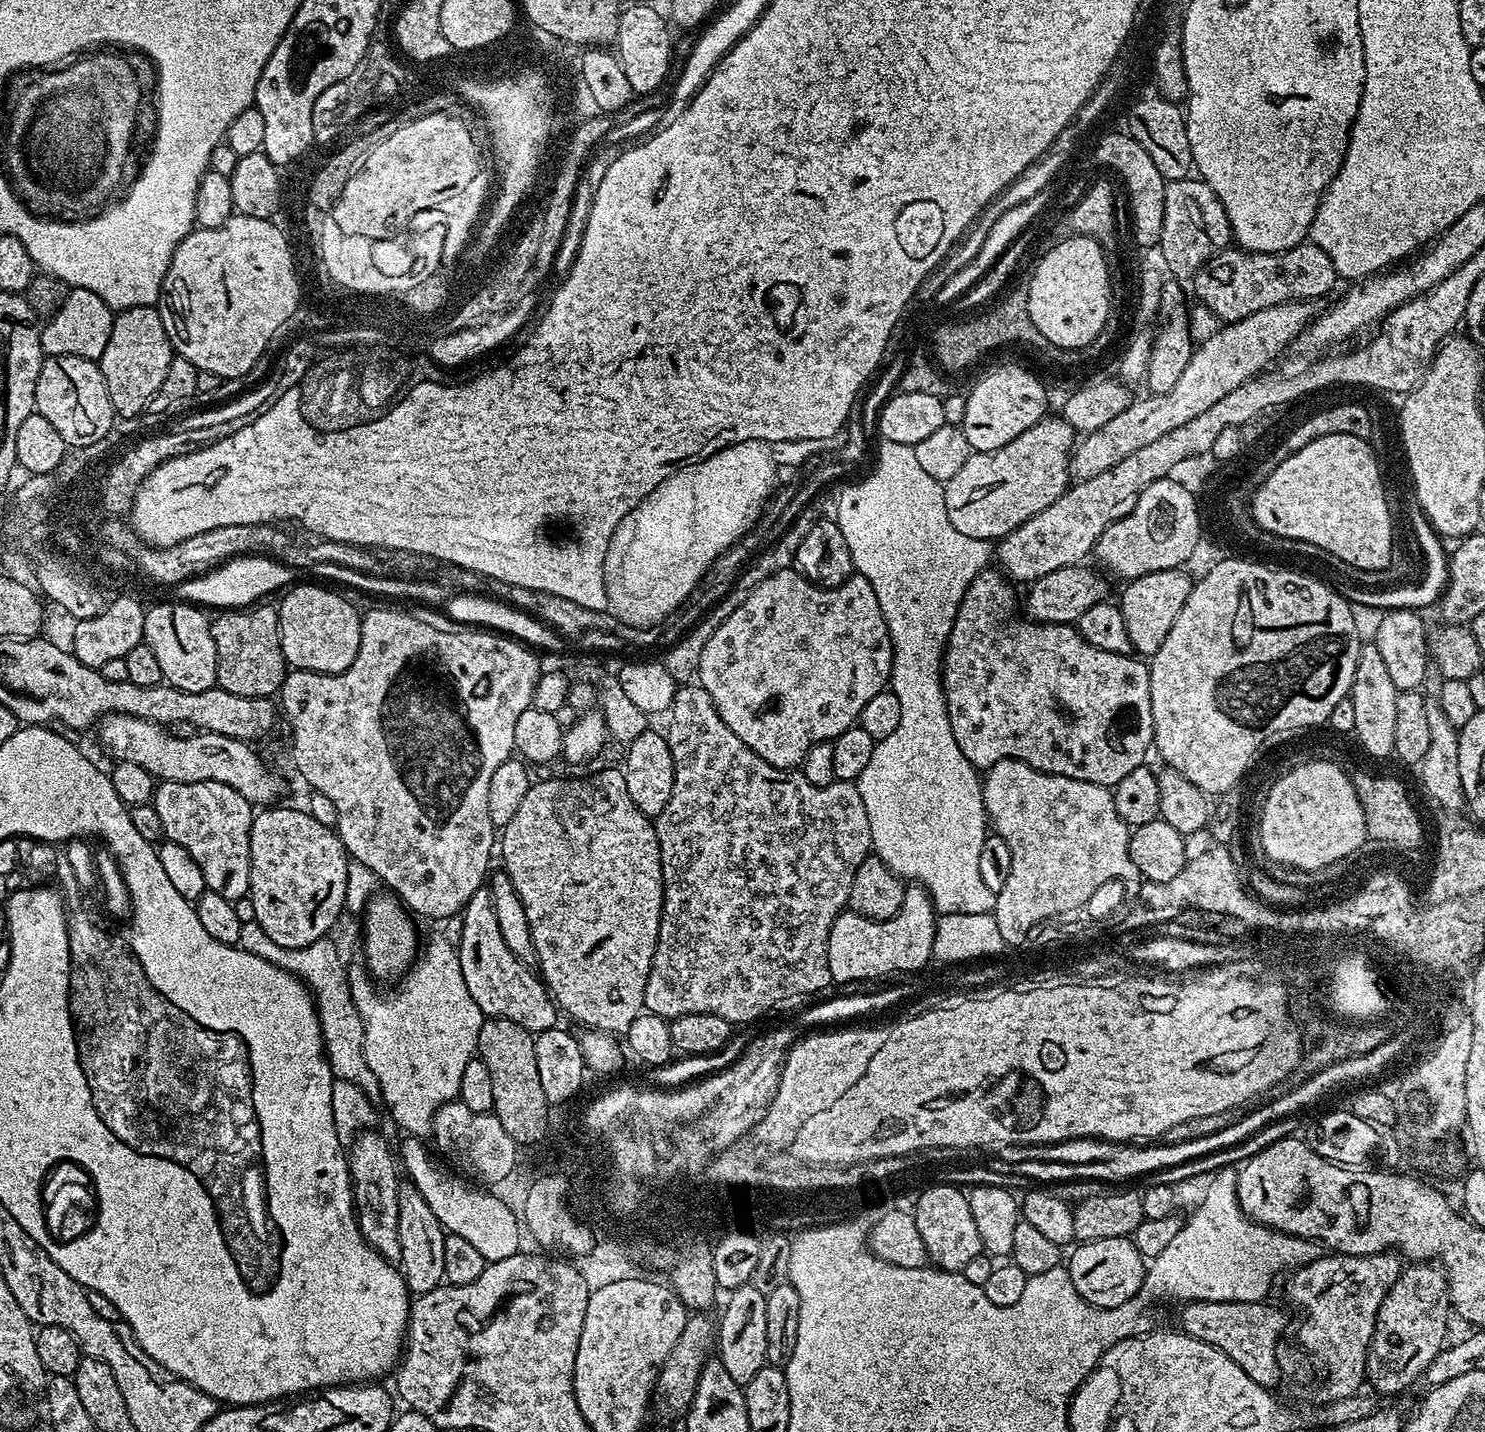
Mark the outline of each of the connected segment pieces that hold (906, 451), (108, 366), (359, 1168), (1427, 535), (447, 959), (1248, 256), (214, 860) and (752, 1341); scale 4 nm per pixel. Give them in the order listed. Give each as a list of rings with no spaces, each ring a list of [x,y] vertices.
[[[886,439],[879,443],[876,469],[865,480],[848,484],[841,490],[834,519],[846,537],[846,546],[850,546],[853,569],[874,586],[878,606],[882,606],[882,618],[886,618],[886,630],[892,643],[890,690],[902,705],[902,719],[890,738],[876,742],[874,755],[855,786],[862,794],[862,802],[866,802],[872,852],[895,876],[923,888],[937,913],[995,913],[996,893],[982,883],[982,873],[978,871],[978,857],[982,854],[986,835],[982,780],[966,754],[958,750],[958,742],[954,742],[944,685],[940,682],[944,647],[948,644],[954,618],[968,584],[989,567],[994,544],[954,530],[950,514],[946,514],[944,484],[922,470],[912,445]]]
[[[147,304],[122,308],[113,315],[110,342],[106,342],[106,350],[102,350],[98,363],[117,417],[136,416],[151,405],[154,394],[158,394],[158,386],[162,386],[166,378],[173,355],[159,307]]]
[[[375,1130],[360,1132],[347,1149],[348,1173],[352,1179],[352,1202],[356,1213],[356,1225],[362,1238],[375,1248],[385,1260],[399,1261],[398,1242],[398,1190],[402,1183],[402,1172],[398,1167],[398,1156],[388,1145],[384,1136]]]
[[[1414,498],[1409,499],[1406,506],[1406,516],[1410,520],[1410,532],[1416,538],[1416,546],[1422,557],[1422,573],[1419,580],[1406,582],[1391,588],[1367,589],[1365,587],[1349,584],[1350,586],[1341,587],[1341,595],[1354,606],[1366,606],[1376,608],[1378,612],[1396,611],[1406,609],[1408,611],[1424,610],[1424,607],[1439,601],[1443,595],[1444,587],[1448,583],[1448,550],[1444,548],[1443,539],[1434,531],[1429,519],[1426,518],[1421,504]]]
[[[432,936],[423,945],[418,959],[406,975],[395,985],[393,992],[376,992],[377,981],[363,967],[348,968],[350,994],[358,1014],[364,1019],[364,1057],[366,1066],[378,1078],[383,1107],[388,1107],[392,1120],[401,1124],[407,1135],[428,1138],[432,1135],[432,1120],[444,1104],[451,1104],[458,1097],[458,1086],[466,1070],[466,1062],[476,1056],[478,1030],[485,1022],[484,1011],[470,998],[466,978],[462,978],[460,954],[455,943],[444,936]]]
[[[1305,242],[1294,246],[1290,250],[1285,252],[1245,252],[1236,246],[1229,246],[1224,249],[1223,252],[1217,252],[1215,256],[1209,258],[1206,263],[1198,269],[1190,281],[1190,287],[1192,287],[1192,292],[1197,296],[1199,303],[1210,309],[1216,315],[1217,321],[1223,322],[1224,324],[1233,324],[1238,322],[1242,318],[1246,318],[1250,314],[1258,314],[1258,310],[1266,310],[1270,306],[1278,306],[1279,304],[1289,304],[1290,302],[1298,302],[1299,300],[1305,302],[1316,302],[1319,301],[1319,296],[1324,296],[1332,287],[1338,284],[1338,277],[1336,271],[1334,270],[1334,262],[1330,262],[1330,258],[1326,258],[1326,254],[1323,253],[1322,249],[1311,242]]]
[[[159,781],[150,801],[158,810],[158,818],[162,821],[164,840],[178,842],[178,846],[190,853],[190,858],[198,862],[198,870],[202,870],[204,887],[214,894],[222,894],[222,898],[234,901],[248,895],[250,886],[250,826],[254,815],[254,805],[234,786],[222,786],[222,782],[170,782]]]
[[[749,1282],[740,1288],[731,1289],[728,1305],[718,1316],[718,1358],[730,1373],[734,1382],[746,1385],[758,1370],[768,1364],[766,1354],[766,1302],[765,1289]]]

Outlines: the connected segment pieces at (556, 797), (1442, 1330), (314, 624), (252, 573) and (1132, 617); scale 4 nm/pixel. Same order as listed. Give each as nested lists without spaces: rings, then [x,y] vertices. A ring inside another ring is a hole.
[[[619,767],[604,768],[601,772],[592,772],[589,776],[573,775],[571,778],[557,778],[558,780],[539,780],[537,779],[526,790],[526,798],[522,798],[521,804],[518,805],[518,811],[515,812],[514,818],[499,833],[498,836],[498,856],[504,859],[502,864],[503,872],[508,875],[510,882],[514,882],[514,890],[518,890],[518,898],[522,898],[522,906],[526,910],[526,922],[530,922],[530,938],[534,938],[534,950],[536,951],[536,964],[538,965],[539,975],[542,977],[553,1001],[558,1005],[559,1011],[564,1012],[572,1020],[577,1020],[580,1026],[592,1028],[596,1032],[611,1032],[613,1034],[627,1034],[630,1026],[645,1011],[644,995],[646,994],[646,978],[650,974],[650,966],[654,958],[654,950],[658,942],[658,930],[660,929],[660,919],[662,918],[662,906],[664,905],[664,879],[662,878],[662,858],[660,857],[660,847],[658,846],[658,834],[653,817],[642,814],[638,806],[634,806],[634,801],[630,799],[630,793],[626,791],[626,778]]]
[[[1416,1262],[1405,1267],[1386,1298],[1382,1298],[1382,1306],[1378,1306],[1374,1338],[1368,1351],[1367,1383],[1380,1393],[1404,1392],[1415,1380],[1419,1381],[1430,1362],[1446,1347],[1448,1312],[1450,1316],[1444,1269],[1432,1262]]]
[[[299,584],[289,587],[283,593],[284,601],[278,604],[280,641],[285,665],[305,672],[345,672],[360,649],[361,613],[356,612],[355,606],[346,597],[339,596],[328,588],[319,588],[316,584]]]
[[[238,556],[223,562],[219,567],[204,573],[202,576],[186,578],[177,585],[177,599],[194,606],[212,606],[215,610],[231,610],[249,607],[263,599],[266,594],[291,585],[296,575],[291,565],[283,564],[266,556]],[[294,578],[294,579],[293,579]],[[206,605],[206,606],[205,606]]]
[[[1171,568],[1158,570],[1154,574],[1142,574],[1138,578],[1127,581],[1123,585],[1124,593],[1118,597],[1122,610],[1122,618],[1126,618],[1126,630],[1130,633],[1132,652],[1140,658],[1151,658],[1162,646],[1166,634],[1170,634],[1170,626],[1174,626],[1174,618],[1182,614],[1182,606],[1186,606],[1186,598],[1190,598],[1190,590],[1194,583],[1187,571]]]

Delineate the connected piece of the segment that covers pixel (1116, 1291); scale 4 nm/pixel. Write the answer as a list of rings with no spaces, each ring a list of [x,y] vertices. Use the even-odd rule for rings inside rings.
[[[1123,1236],[1086,1240],[1077,1243],[1072,1250],[1072,1257],[1066,1260],[1070,1282],[1074,1282],[1074,1290],[1078,1290],[1086,1302],[1099,1308],[1113,1308],[1122,1306],[1139,1294],[1146,1271],[1146,1258],[1136,1249],[1135,1239]]]

